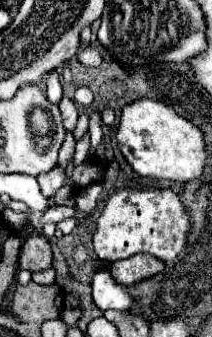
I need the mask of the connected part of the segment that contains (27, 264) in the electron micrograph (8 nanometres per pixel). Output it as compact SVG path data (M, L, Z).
M30 234L20 250L20 268L38 272L52 266L52 250L48 238L42 234Z

